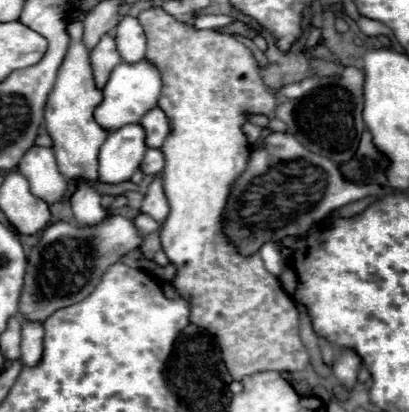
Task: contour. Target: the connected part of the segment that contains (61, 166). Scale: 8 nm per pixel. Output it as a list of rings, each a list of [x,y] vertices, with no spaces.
[[[74,22],[70,26],[70,50],[58,70],[58,78],[54,90],[46,102],[46,130],[52,138],[52,148],[56,154],[58,170],[68,180],[86,180],[98,182],[98,150],[108,138],[108,130],[104,130],[94,120],[94,110],[102,102],[102,92],[94,86],[90,56],[86,46],[82,46],[82,22]]]

